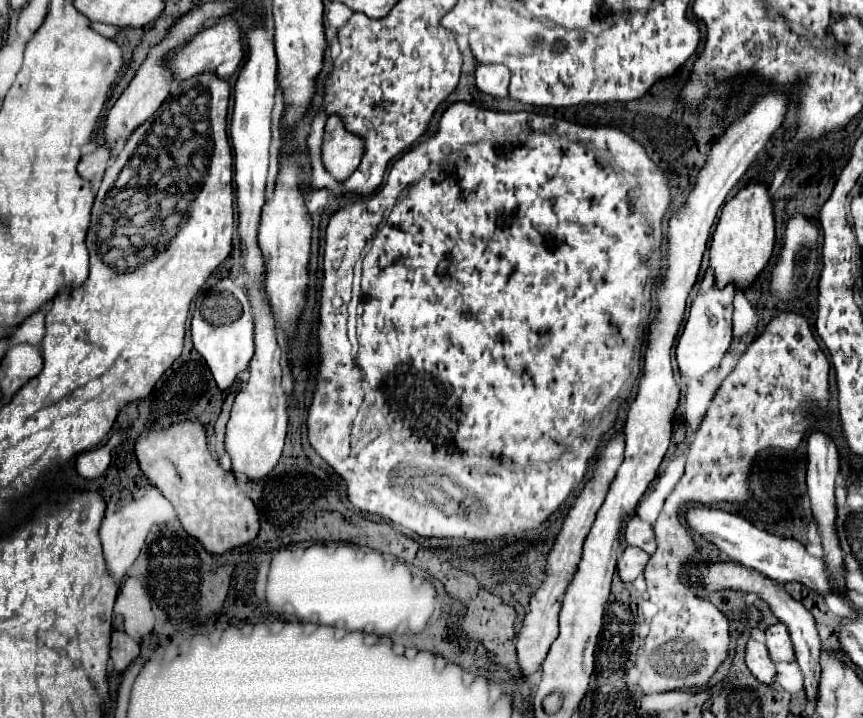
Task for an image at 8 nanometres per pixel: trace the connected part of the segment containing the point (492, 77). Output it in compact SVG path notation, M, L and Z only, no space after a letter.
M477 64L475 70L475 78L477 78L477 88L485 94L491 94L495 98L503 98L507 96L507 86L509 86L509 70L505 70L505 66L485 66L485 64Z

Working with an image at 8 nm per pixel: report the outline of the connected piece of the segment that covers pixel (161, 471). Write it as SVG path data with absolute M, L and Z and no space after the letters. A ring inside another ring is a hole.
M179 422L165 430L143 432L135 444L135 454L147 480L173 504L185 532L199 540L209 554L221 556L257 538L261 528L257 508L245 496L233 472L223 470L213 460L199 422Z

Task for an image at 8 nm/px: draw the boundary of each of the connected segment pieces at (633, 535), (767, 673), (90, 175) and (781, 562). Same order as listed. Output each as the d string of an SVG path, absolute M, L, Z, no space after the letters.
M639 516L629 518L629 522L625 526L625 540L629 546L637 546L637 548L645 550L647 554L653 554L657 550L653 526L649 522L641 520Z
M749 640L749 642L747 642L745 662L747 662L749 670L753 672L753 676L755 676L759 682L763 682L763 684L767 684L767 686L775 682L777 670L775 670L773 660L769 658L769 652L765 650L765 644L761 644L761 642L757 642L757 640Z
M101 144L93 152L89 152L89 154L85 154L81 158L77 170L79 170L79 174L83 178L87 178L91 182L99 182L103 178L103 174L105 174L105 168L107 168L111 156L113 156L113 148Z
M693 508L685 516L687 516L687 524L691 526L693 532L707 536L723 554L737 560L739 564L753 568L753 570L765 574L767 578L773 578L773 580L779 580L779 582L801 582L809 588L817 590L819 594L831 592L831 588L829 588L831 576L827 572L825 562L821 558L811 556L801 542L773 536L773 534L753 526L745 518L741 518L737 514L729 514L725 510Z

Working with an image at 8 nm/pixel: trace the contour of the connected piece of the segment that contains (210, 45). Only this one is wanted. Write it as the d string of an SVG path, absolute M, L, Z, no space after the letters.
M221 20L219 24L199 32L197 36L193 36L187 46L179 48L171 60L169 60L169 68L173 70L175 78L177 80L183 80L183 78L189 78L193 74L201 74L205 70L213 70L217 72L217 76L221 78L229 78L241 64L245 56L245 46L241 42L241 26L235 22L235 20Z

